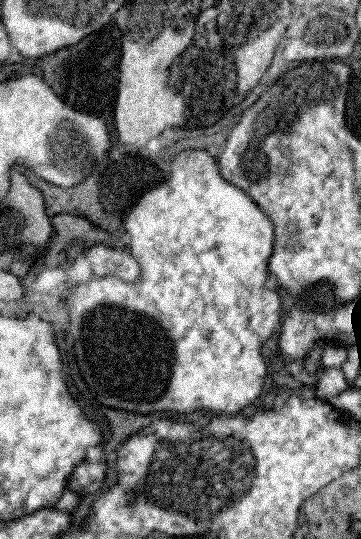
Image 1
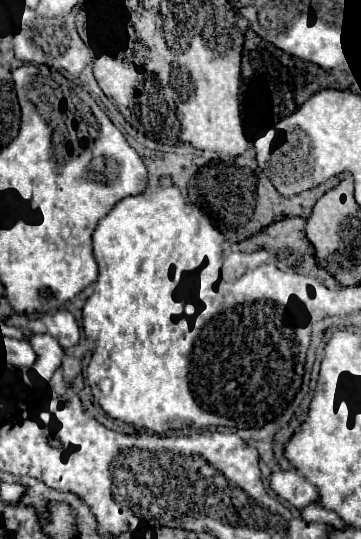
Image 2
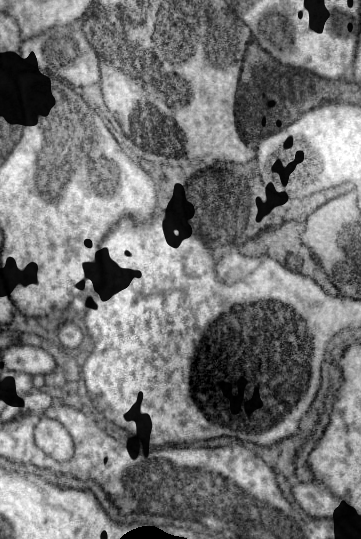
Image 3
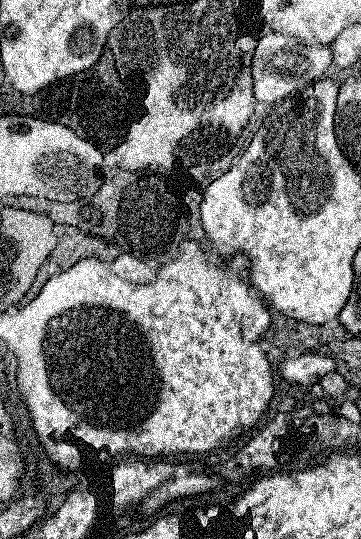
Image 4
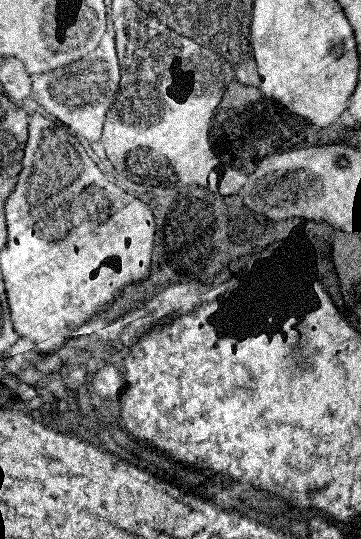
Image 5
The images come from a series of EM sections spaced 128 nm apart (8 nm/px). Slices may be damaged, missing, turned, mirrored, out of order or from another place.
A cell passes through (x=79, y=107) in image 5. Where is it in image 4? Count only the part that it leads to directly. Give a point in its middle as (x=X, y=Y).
(x=281, y=66)

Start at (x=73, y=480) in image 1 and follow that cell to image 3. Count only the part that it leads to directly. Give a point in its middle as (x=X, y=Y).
(x=317, y=501)

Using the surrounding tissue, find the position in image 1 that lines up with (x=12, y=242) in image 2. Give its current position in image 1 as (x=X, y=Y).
(x=348, y=242)

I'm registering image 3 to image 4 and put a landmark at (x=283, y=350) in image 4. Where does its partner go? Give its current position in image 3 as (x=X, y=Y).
(x=77, y=350)

